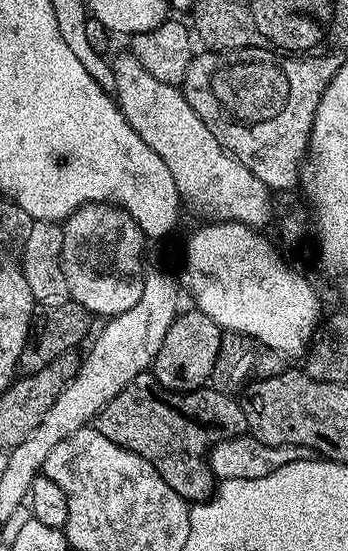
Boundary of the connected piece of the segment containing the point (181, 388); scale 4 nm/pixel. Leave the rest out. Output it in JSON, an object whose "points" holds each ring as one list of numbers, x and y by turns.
{"points":[[198,308,188,309,187,313,186,310,179,312,172,327,168,327,168,335,164,335,164,343,160,343,160,351,152,366,155,379,173,393,190,393,209,382,212,367,216,367,216,355,220,352,220,339,224,332]]}

